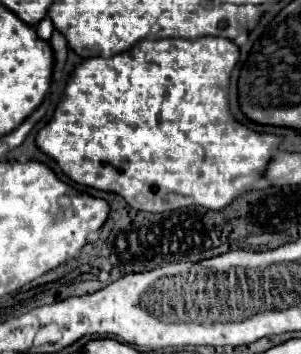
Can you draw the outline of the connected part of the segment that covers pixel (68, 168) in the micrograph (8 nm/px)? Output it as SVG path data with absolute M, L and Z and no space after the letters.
M205 36L205 38L197 38L197 40L183 40L183 38L143 40L143 42L135 44L133 48L129 48L127 52L115 54L111 58L87 58L79 66L75 66L75 70L71 72L71 76L67 80L67 88L63 92L63 98L59 100L51 120L39 130L35 144L43 154L53 158L57 162L57 166L63 170L63 174L67 174L73 182L89 186L89 188L119 194L135 210L169 212L169 210L181 208L181 206L203 206L209 210L225 208L229 202L233 202L233 198L245 194L261 180L261 176L269 164L271 152L275 152L281 142L279 136L259 134L255 130L249 130L243 124L237 124L233 120L233 116L229 114L229 108L227 108L229 74L235 68L237 60L239 60L239 48L231 40L217 38L217 36Z

